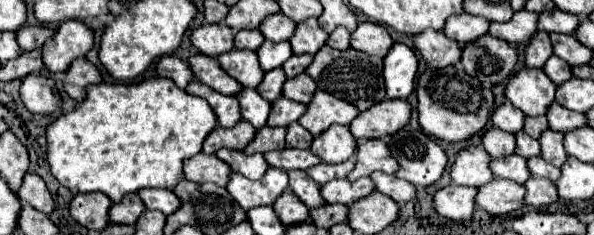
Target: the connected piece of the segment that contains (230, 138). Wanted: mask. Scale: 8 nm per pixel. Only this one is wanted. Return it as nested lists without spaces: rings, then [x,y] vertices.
[[[238,121],[238,125],[234,125],[232,129],[214,129],[214,133],[210,133],[210,137],[206,137],[204,141],[204,153],[212,155],[216,153],[218,149],[222,147],[228,147],[228,149],[238,149],[242,151],[254,137],[256,129],[254,125],[250,125],[248,121]]]

